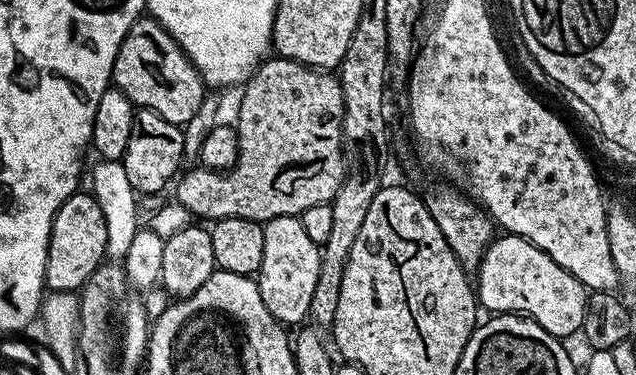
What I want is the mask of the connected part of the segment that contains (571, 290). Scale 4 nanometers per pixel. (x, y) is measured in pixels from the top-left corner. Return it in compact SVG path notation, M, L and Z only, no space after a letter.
M501 234L489 245L485 256L481 259L481 267L475 272L475 295L482 309L486 308L489 314L520 314L528 316L547 334L558 338L566 338L572 332L582 331L587 305L587 289L584 284L580 284L573 275L563 266L559 266L543 250L539 250L529 240L521 236L510 236Z

